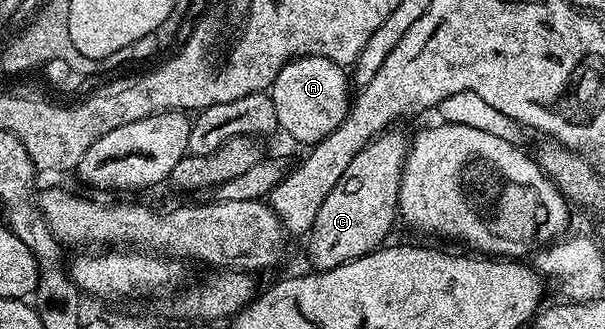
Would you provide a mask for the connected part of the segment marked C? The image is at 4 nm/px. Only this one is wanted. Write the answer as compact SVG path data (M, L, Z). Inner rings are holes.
M386 131L378 135L351 163L347 163L347 171L331 187L331 195L323 199L323 207L319 207L319 215L315 215L315 223L309 229L307 242L309 241L309 261L314 270L334 269L348 261L354 261L373 253L376 249L386 244L389 232L393 224L398 224L399 214L397 212L397 196L401 186L401 169L405 165L405 157L409 153L409 141L401 133Z

